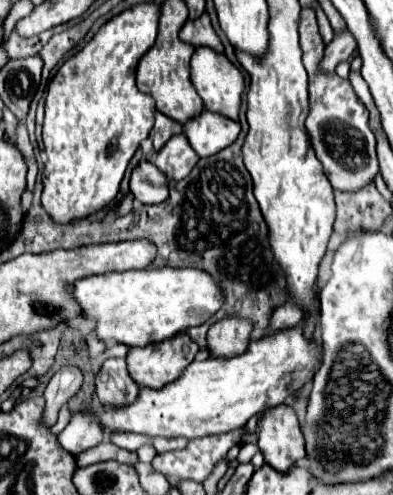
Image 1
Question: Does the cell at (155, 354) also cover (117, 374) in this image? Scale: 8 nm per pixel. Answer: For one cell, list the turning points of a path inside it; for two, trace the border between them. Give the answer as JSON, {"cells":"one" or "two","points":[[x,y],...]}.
{"cells":"two","points":[[126,357],[126,365],[129,376],[131,376],[131,378],[141,388]]}

